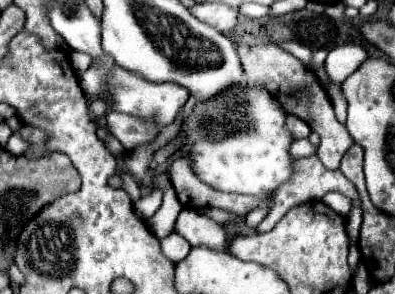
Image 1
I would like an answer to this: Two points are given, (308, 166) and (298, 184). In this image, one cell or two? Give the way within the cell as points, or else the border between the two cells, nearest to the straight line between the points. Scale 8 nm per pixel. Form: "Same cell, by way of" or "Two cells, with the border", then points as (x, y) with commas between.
Same cell, by way of (304, 176)

